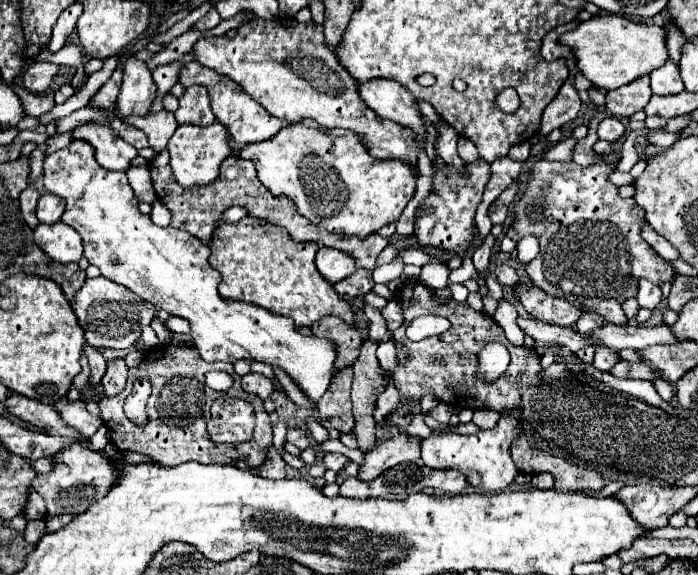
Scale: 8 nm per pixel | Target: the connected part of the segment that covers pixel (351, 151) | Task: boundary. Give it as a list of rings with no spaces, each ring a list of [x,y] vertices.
[[[313,120],[285,126],[277,136],[273,136],[273,140],[247,144],[239,152],[239,158],[249,158],[255,164],[261,184],[265,184],[265,188],[269,188],[273,196],[287,196],[301,216],[333,234],[367,238],[385,224],[397,222],[407,202],[415,194],[417,176],[413,168],[401,164],[399,160],[375,160],[373,156],[369,156],[369,152],[365,152],[361,140],[357,140],[357,136],[353,136],[351,132],[327,132],[313,124]]]

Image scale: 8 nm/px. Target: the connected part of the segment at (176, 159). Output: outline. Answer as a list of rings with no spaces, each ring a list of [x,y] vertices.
[[[215,122],[209,126],[193,126],[193,124],[181,124],[177,126],[175,134],[171,136],[167,150],[171,154],[171,168],[181,186],[195,186],[195,184],[211,184],[219,176],[221,162],[231,154],[227,130],[223,124]]]

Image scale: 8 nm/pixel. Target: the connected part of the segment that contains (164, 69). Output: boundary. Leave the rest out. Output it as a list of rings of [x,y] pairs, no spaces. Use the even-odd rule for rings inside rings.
[[[171,62],[171,64],[165,64],[161,68],[155,68],[153,70],[153,80],[157,84],[157,98],[155,98],[155,108],[151,108],[151,112],[159,112],[163,110],[163,96],[171,90],[173,84],[177,84],[177,72],[183,64],[181,62]]]

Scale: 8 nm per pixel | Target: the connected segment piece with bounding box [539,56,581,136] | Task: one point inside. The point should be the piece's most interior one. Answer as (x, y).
(566, 106)

